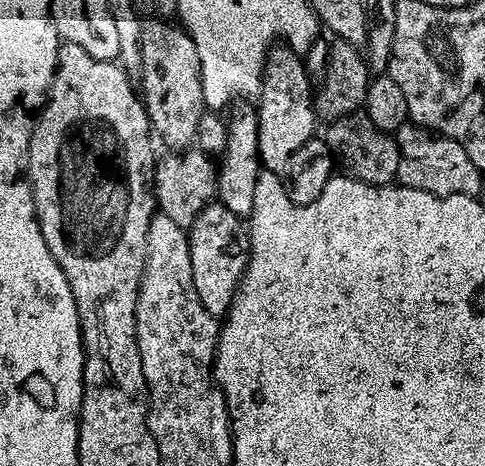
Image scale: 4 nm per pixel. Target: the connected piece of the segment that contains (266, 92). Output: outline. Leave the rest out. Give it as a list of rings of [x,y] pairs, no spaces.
[[[287,44],[273,45],[268,52],[268,58],[264,61],[264,78],[260,81],[258,103],[255,107],[258,120],[258,152],[260,153],[261,167],[267,173],[277,176],[283,175],[288,169],[288,163],[292,161],[294,152],[302,148],[317,133],[316,107],[314,105],[314,82],[304,64],[301,55],[291,50]]]

